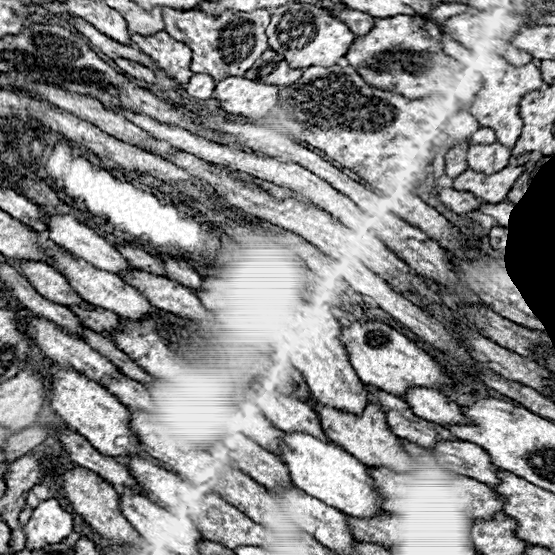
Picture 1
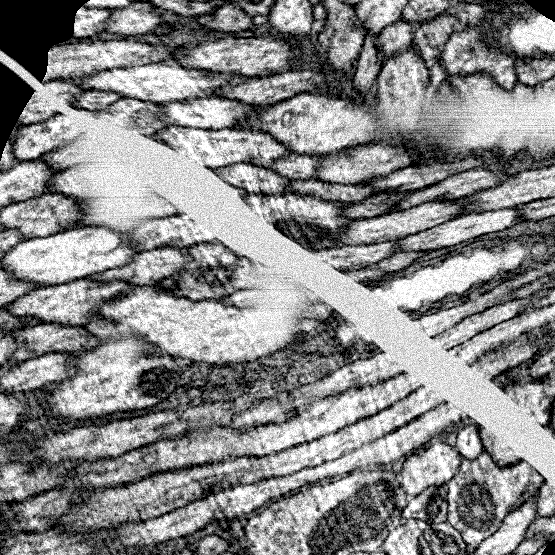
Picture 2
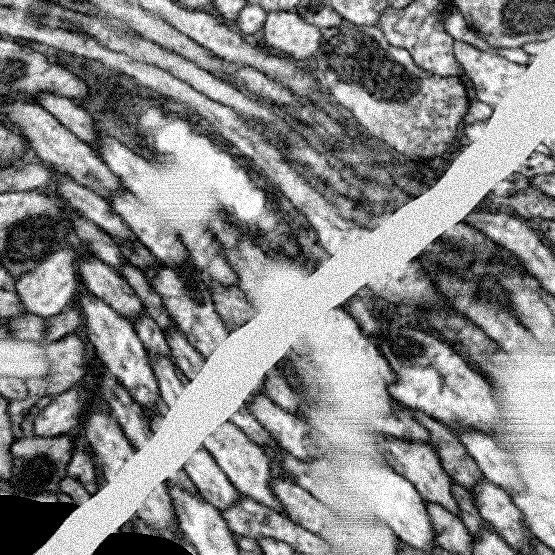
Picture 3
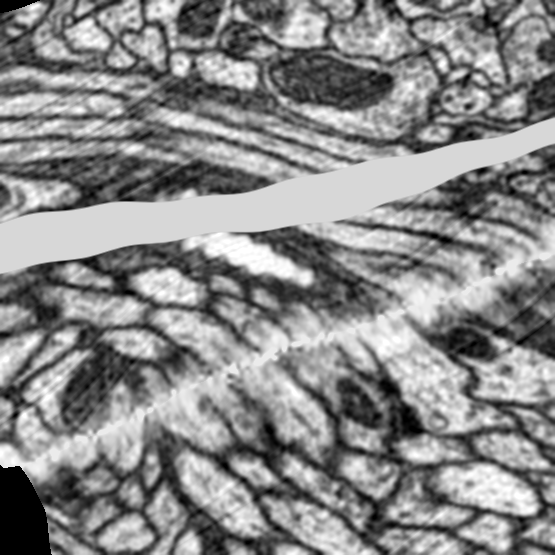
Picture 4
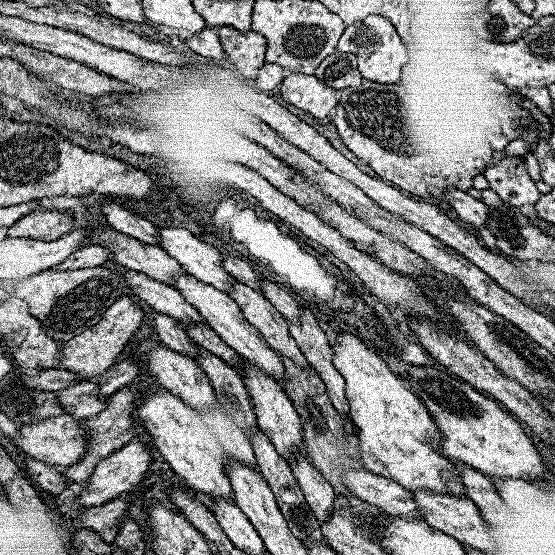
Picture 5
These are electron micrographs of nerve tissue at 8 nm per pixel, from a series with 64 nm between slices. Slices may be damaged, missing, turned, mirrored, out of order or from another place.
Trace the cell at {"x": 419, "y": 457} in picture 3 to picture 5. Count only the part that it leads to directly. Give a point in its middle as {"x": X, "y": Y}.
{"x": 457, "y": 516}

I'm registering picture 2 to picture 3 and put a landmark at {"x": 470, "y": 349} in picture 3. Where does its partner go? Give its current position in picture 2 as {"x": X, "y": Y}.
{"x": 100, "y": 433}

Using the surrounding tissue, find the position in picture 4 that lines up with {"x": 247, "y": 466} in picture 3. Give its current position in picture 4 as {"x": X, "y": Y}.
{"x": 326, "y": 531}

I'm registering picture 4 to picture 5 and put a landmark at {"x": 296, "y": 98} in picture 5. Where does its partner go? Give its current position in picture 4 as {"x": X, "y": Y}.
{"x": 213, "y": 79}

